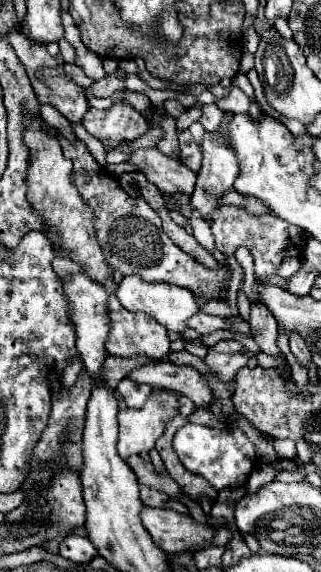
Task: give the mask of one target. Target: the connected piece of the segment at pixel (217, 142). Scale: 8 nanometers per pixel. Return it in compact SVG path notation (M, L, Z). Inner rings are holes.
M224 113L224 119L220 123L220 127L214 133L206 133L202 137L202 167L198 171L198 181L196 181L196 189L192 195L192 205L202 213L202 217L210 215L210 211L214 211L220 205L220 197L224 191L228 191L234 185L234 179L238 177L238 159L234 155L234 151L230 151L230 147L226 147L226 123L232 119L232 113Z

